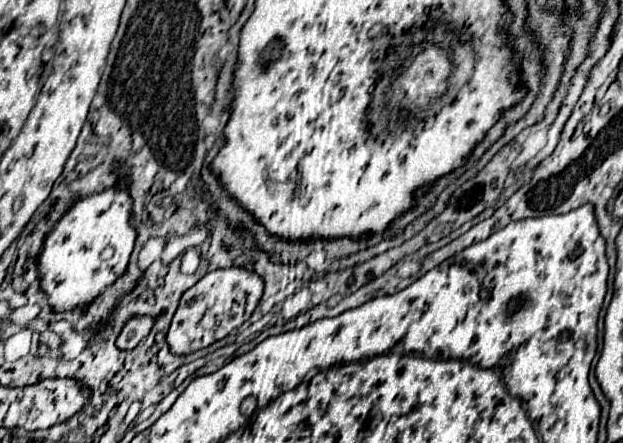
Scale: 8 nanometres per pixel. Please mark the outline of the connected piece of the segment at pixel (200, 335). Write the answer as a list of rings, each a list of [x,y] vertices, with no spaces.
[[[229,267],[207,273],[201,281],[197,281],[191,289],[187,289],[179,301],[177,313],[173,315],[171,327],[167,331],[167,343],[171,353],[175,355],[193,353],[227,337],[235,327],[243,325],[251,317],[253,309],[261,299],[261,293],[263,279],[253,271]]]

